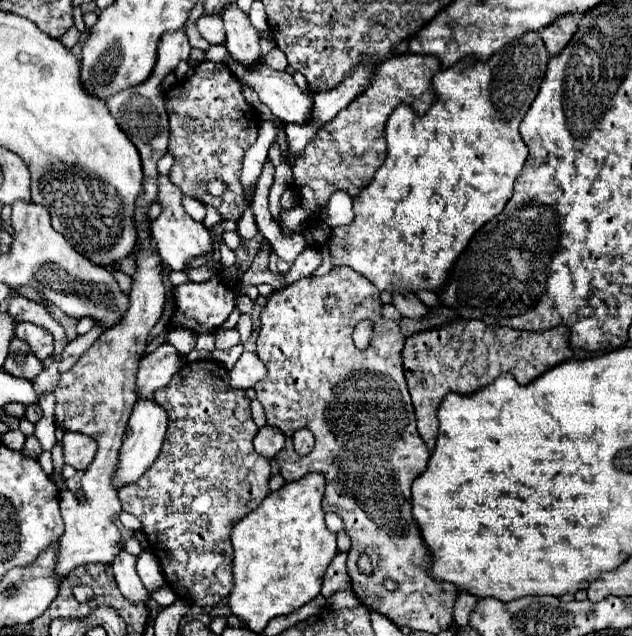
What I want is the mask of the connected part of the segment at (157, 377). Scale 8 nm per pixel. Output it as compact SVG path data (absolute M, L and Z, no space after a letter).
M164 342L154 352L146 354L140 362L138 370L138 396L140 398L152 398L152 394L158 388L164 388L168 380L174 376L174 372L182 366L184 356L168 342Z

